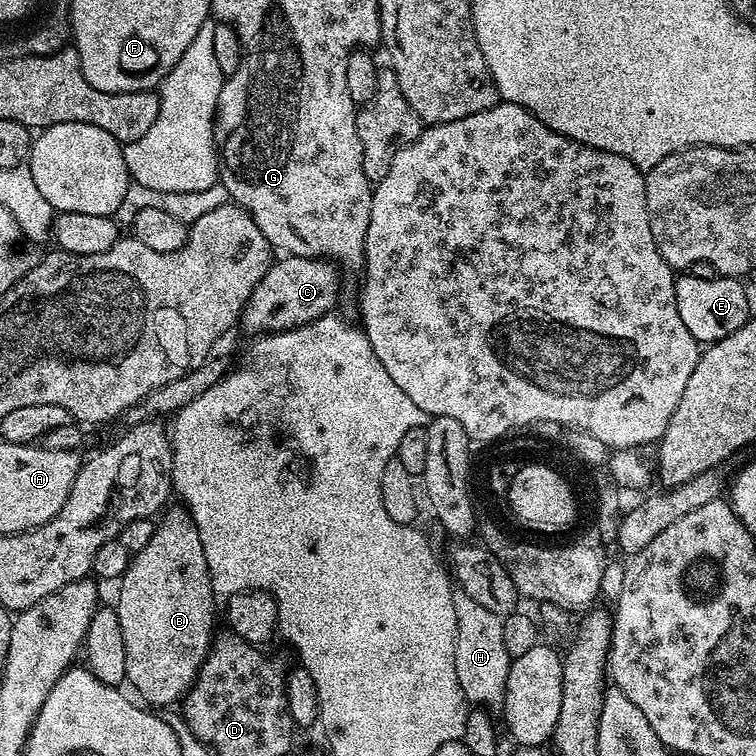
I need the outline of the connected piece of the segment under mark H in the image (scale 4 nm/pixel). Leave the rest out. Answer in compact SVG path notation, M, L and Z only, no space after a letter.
M453 591L456 637L454 638L454 674L458 674L458 686L469 705L485 710L499 709L504 703L506 678L510 674L512 657L506 654L502 639L503 619L494 610L478 606L470 594Z

